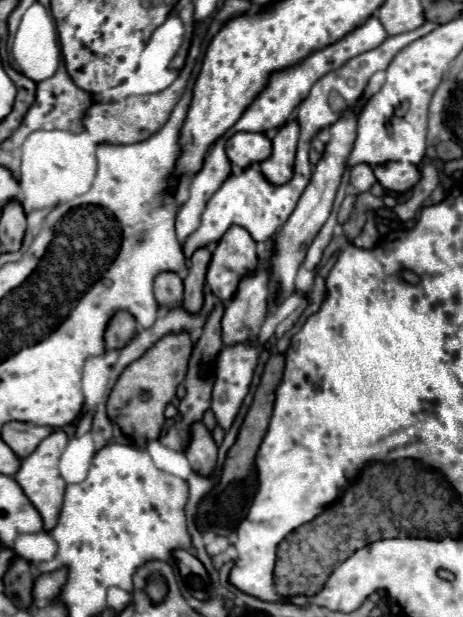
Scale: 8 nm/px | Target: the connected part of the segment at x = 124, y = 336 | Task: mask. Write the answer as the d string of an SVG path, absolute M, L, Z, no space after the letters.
M116 311L114 317L108 321L104 339L106 349L122 349L136 331L136 319L128 311Z

